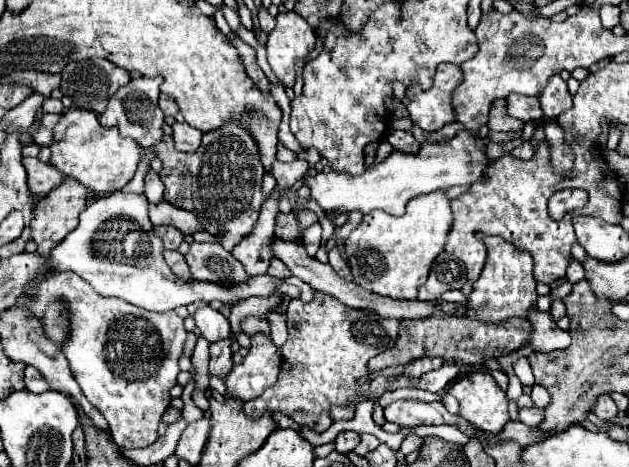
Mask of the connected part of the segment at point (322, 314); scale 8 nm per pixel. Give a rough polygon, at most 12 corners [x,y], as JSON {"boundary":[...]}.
{"boundary":[[316,292],[288,306],[278,382],[244,402],[314,432],[400,322]]}

